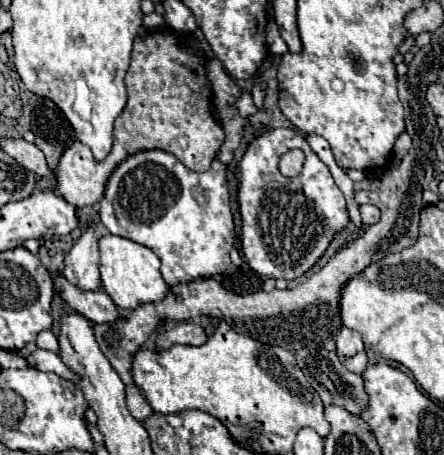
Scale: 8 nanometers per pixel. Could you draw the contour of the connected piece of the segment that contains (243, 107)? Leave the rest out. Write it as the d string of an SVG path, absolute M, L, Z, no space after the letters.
M244 93L240 99L236 99L234 107L236 107L236 111L238 111L242 117L254 115L254 113L258 111L258 109L256 109L256 105L252 103L252 95L248 95L248 93Z

